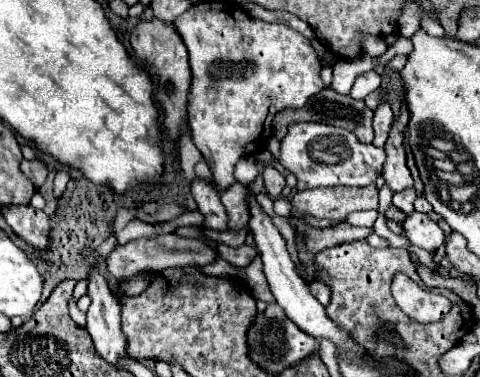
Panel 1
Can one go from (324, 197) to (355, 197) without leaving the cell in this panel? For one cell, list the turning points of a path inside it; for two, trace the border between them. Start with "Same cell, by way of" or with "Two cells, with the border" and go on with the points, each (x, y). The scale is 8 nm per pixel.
Same cell, by way of (339, 202)

